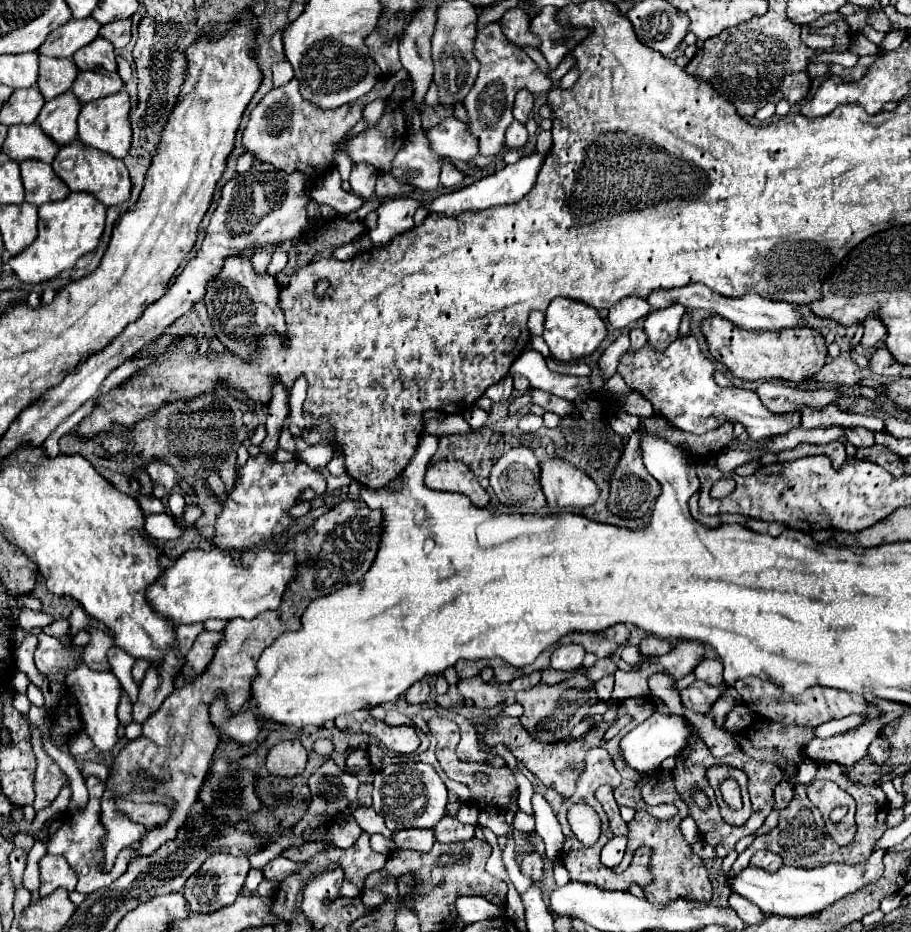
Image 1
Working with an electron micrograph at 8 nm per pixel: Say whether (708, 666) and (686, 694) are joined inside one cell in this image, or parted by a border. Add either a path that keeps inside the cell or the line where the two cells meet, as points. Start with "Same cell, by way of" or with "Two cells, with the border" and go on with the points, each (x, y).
Two cells, with the border (696, 680), (705, 681), (706, 683), (721, 687), (723, 690)

